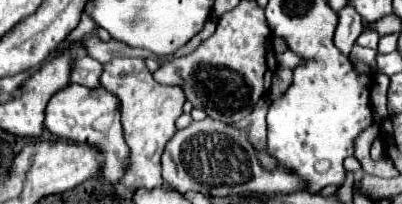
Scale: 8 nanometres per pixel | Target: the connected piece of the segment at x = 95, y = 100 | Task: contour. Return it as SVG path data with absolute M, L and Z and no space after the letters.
M72 83L70 87L58 91L46 107L44 125L58 139L86 143L86 145L96 147L104 159L102 178L106 183L114 185L122 177L120 171L128 159L128 155L126 155L128 147L124 143L124 137L122 137L122 125L120 125L120 115L118 115L118 99L114 95L110 95L104 87L88 89L88 87Z

